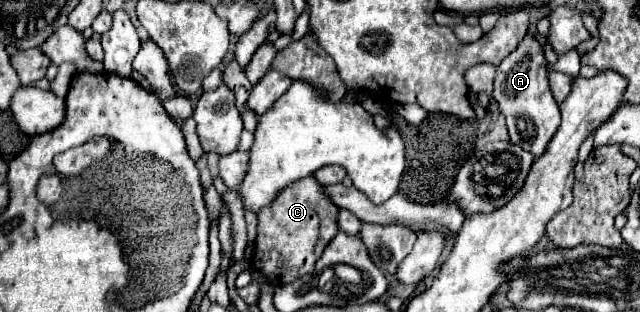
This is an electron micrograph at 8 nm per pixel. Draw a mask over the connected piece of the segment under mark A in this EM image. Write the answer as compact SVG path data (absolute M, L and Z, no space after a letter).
M527 32L521 44L499 64L493 96L507 120L511 142L525 148L527 152L533 152L533 156L541 156L547 148L547 142L561 124L561 116L559 106L549 90L549 64L545 50L533 34Z

